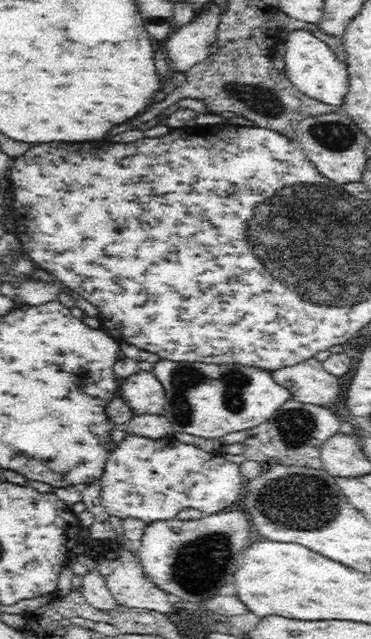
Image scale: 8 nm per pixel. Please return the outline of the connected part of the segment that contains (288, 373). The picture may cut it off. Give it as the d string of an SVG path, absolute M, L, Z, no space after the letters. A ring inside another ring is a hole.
M315 356L271 374L276 383L292 393L291 398L302 403L326 406L334 404L340 394L338 378L329 374Z

